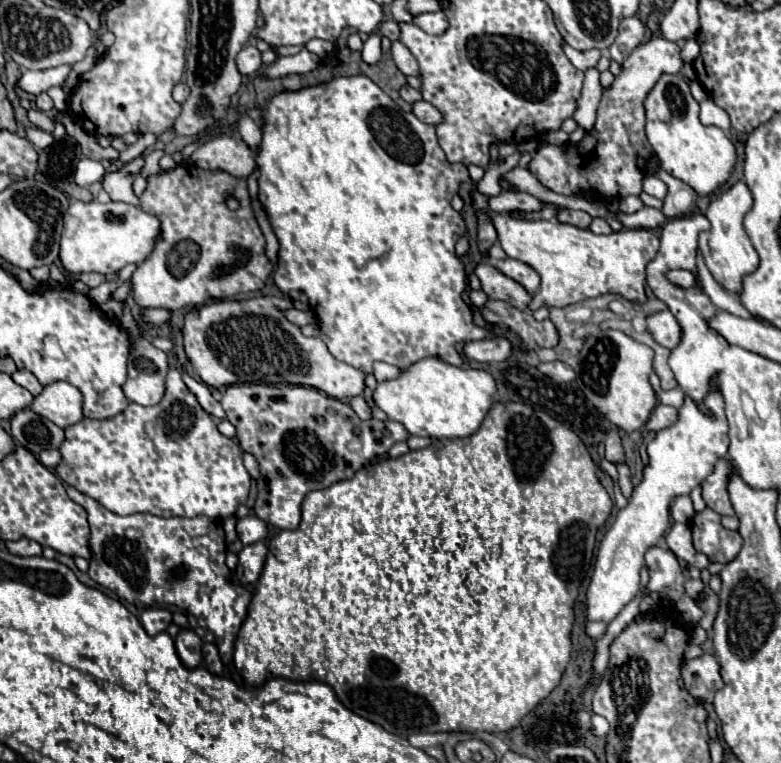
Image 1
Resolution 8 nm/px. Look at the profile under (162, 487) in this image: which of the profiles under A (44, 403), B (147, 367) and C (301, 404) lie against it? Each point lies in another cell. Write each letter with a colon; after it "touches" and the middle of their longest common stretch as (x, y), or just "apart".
A: touches (74, 423)
B: touches (161, 398)
C: touches (239, 444)

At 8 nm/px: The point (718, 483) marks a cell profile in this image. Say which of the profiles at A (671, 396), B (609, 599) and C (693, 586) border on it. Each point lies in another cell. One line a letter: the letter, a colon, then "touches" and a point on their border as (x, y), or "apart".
A: apart
B: touches (712, 469)
C: apart

